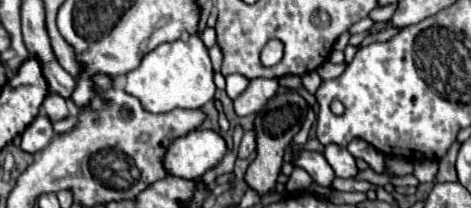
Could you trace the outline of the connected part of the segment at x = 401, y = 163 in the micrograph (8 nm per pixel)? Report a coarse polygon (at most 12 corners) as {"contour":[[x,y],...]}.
{"contour":[[387,158],[387,172],[397,176],[413,174],[405,158]]}

